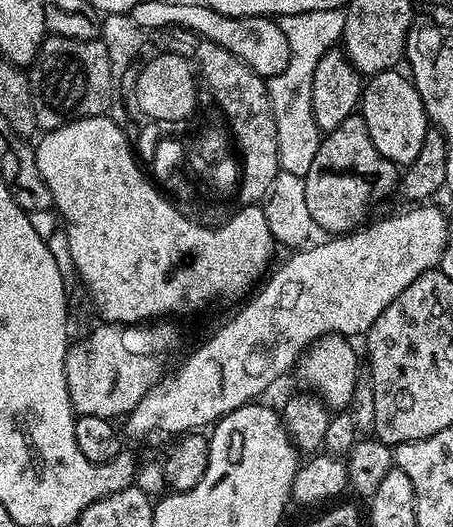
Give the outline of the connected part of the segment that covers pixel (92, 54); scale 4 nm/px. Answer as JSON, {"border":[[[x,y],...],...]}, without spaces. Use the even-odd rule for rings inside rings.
{"border":[[[48,34],[39,47],[35,62],[30,64],[29,78],[37,125],[43,133],[78,119],[104,114],[111,103],[113,80],[109,49],[105,49],[102,38],[73,41],[69,37]]]}

